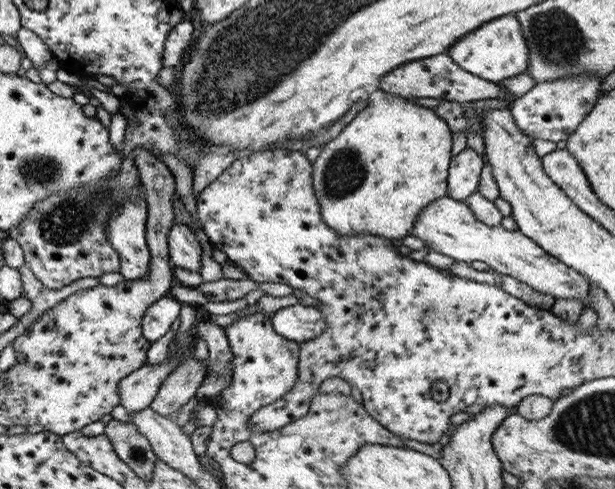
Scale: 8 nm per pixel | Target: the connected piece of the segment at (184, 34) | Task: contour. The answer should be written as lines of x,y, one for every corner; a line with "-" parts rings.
183,20
168,32
163,44
163,67
174,67
179,62
182,63
182,58
186,56
192,44
192,34
194,34
192,23

